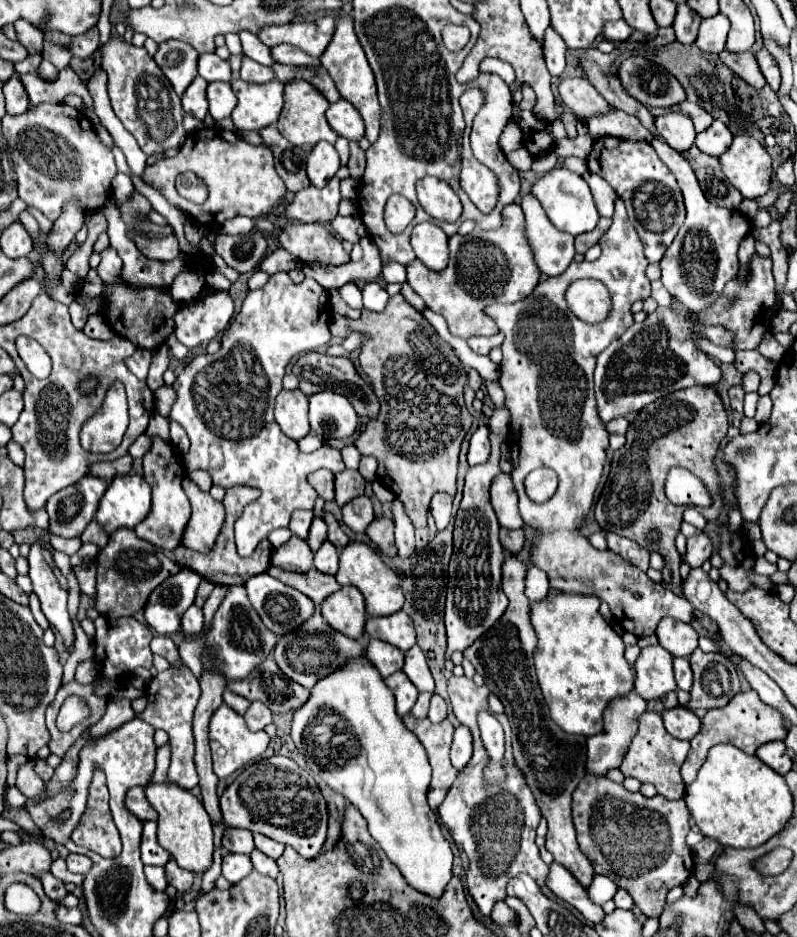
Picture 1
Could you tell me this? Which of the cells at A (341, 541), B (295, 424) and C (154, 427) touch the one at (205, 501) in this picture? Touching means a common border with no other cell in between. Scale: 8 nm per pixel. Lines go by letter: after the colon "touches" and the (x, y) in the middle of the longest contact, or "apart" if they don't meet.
A: apart
B: apart
C: apart

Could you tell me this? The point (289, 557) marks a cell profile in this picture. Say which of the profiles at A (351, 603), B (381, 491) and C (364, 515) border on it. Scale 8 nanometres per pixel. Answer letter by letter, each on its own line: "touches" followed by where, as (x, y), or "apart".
A: apart
B: apart
C: apart

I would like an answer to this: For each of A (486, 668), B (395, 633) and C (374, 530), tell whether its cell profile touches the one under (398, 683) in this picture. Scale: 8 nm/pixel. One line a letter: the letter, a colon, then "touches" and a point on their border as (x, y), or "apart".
A: apart
B: apart
C: apart

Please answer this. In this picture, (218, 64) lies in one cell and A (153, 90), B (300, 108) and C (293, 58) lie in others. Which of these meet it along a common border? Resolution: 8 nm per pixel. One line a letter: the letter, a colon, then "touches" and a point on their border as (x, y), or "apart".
A: apart
B: apart
C: apart

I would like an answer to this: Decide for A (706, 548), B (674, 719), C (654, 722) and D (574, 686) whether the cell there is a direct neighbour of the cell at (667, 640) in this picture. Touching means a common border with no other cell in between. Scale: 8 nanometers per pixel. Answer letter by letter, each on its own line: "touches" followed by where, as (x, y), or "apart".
A: apart
B: apart
C: apart
D: apart

